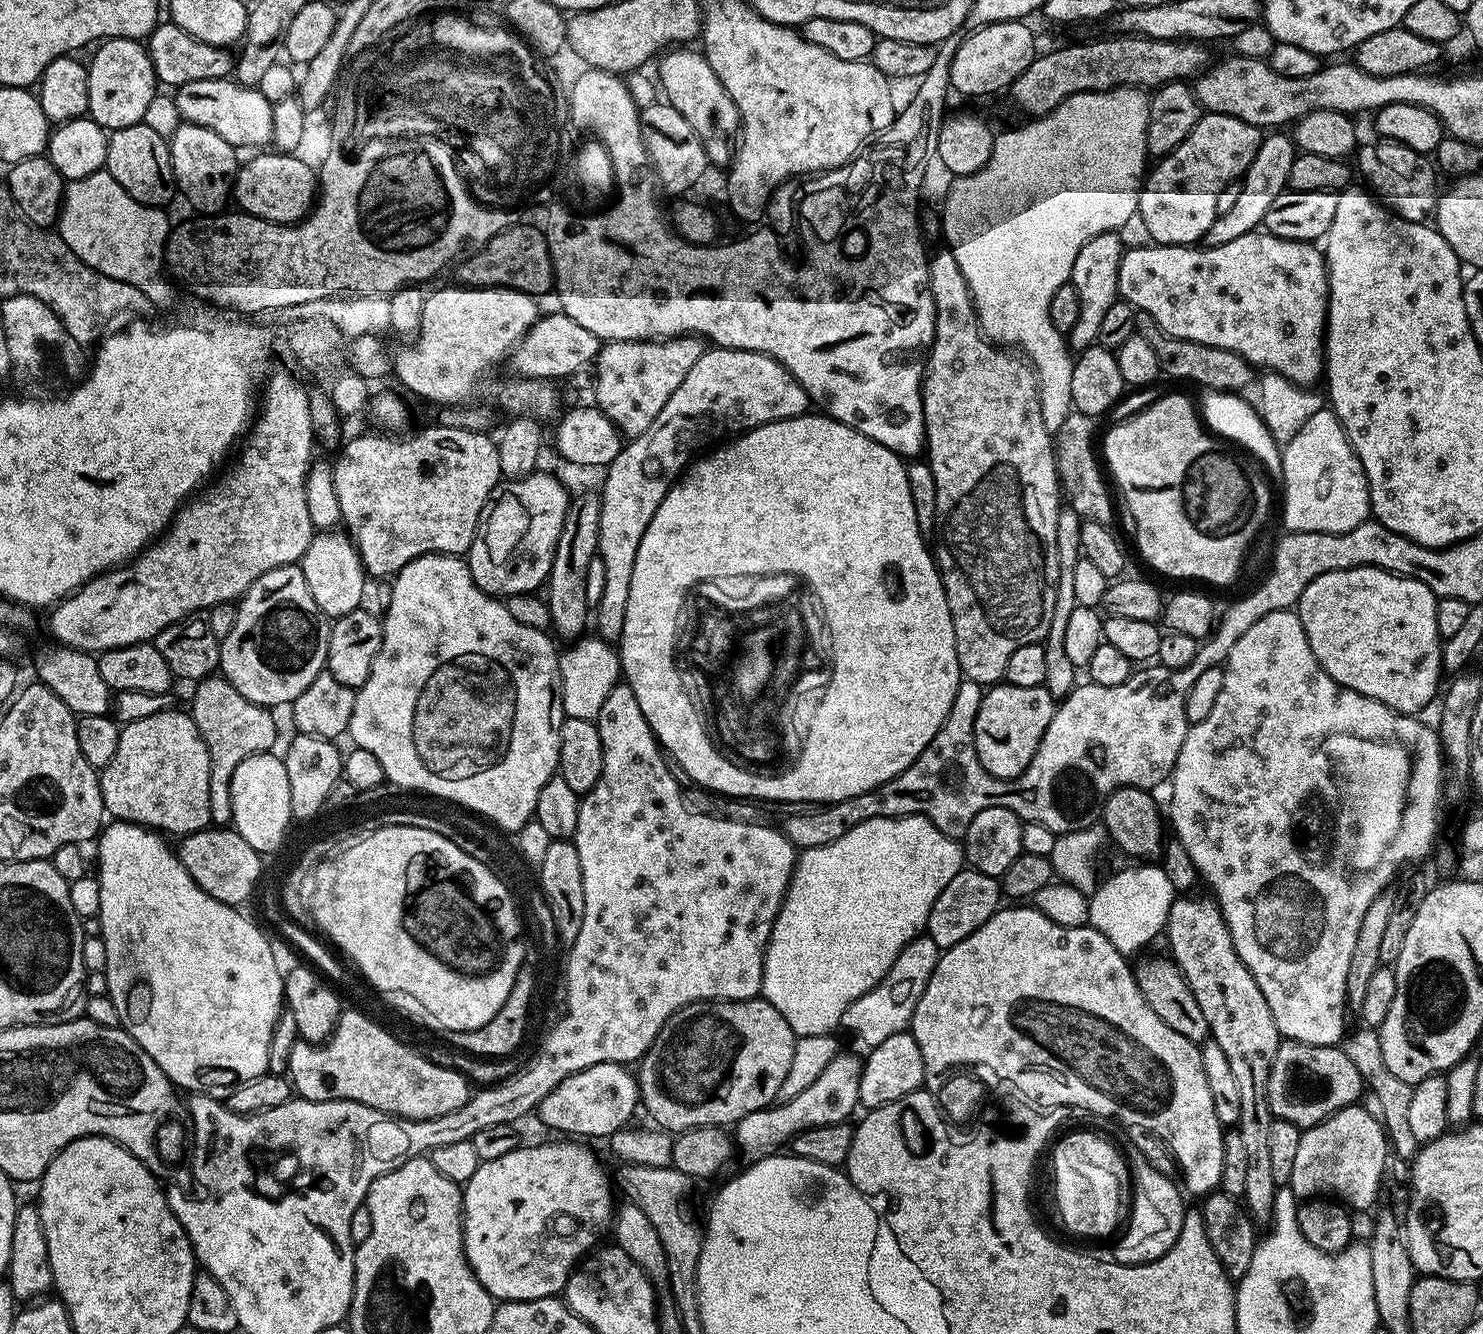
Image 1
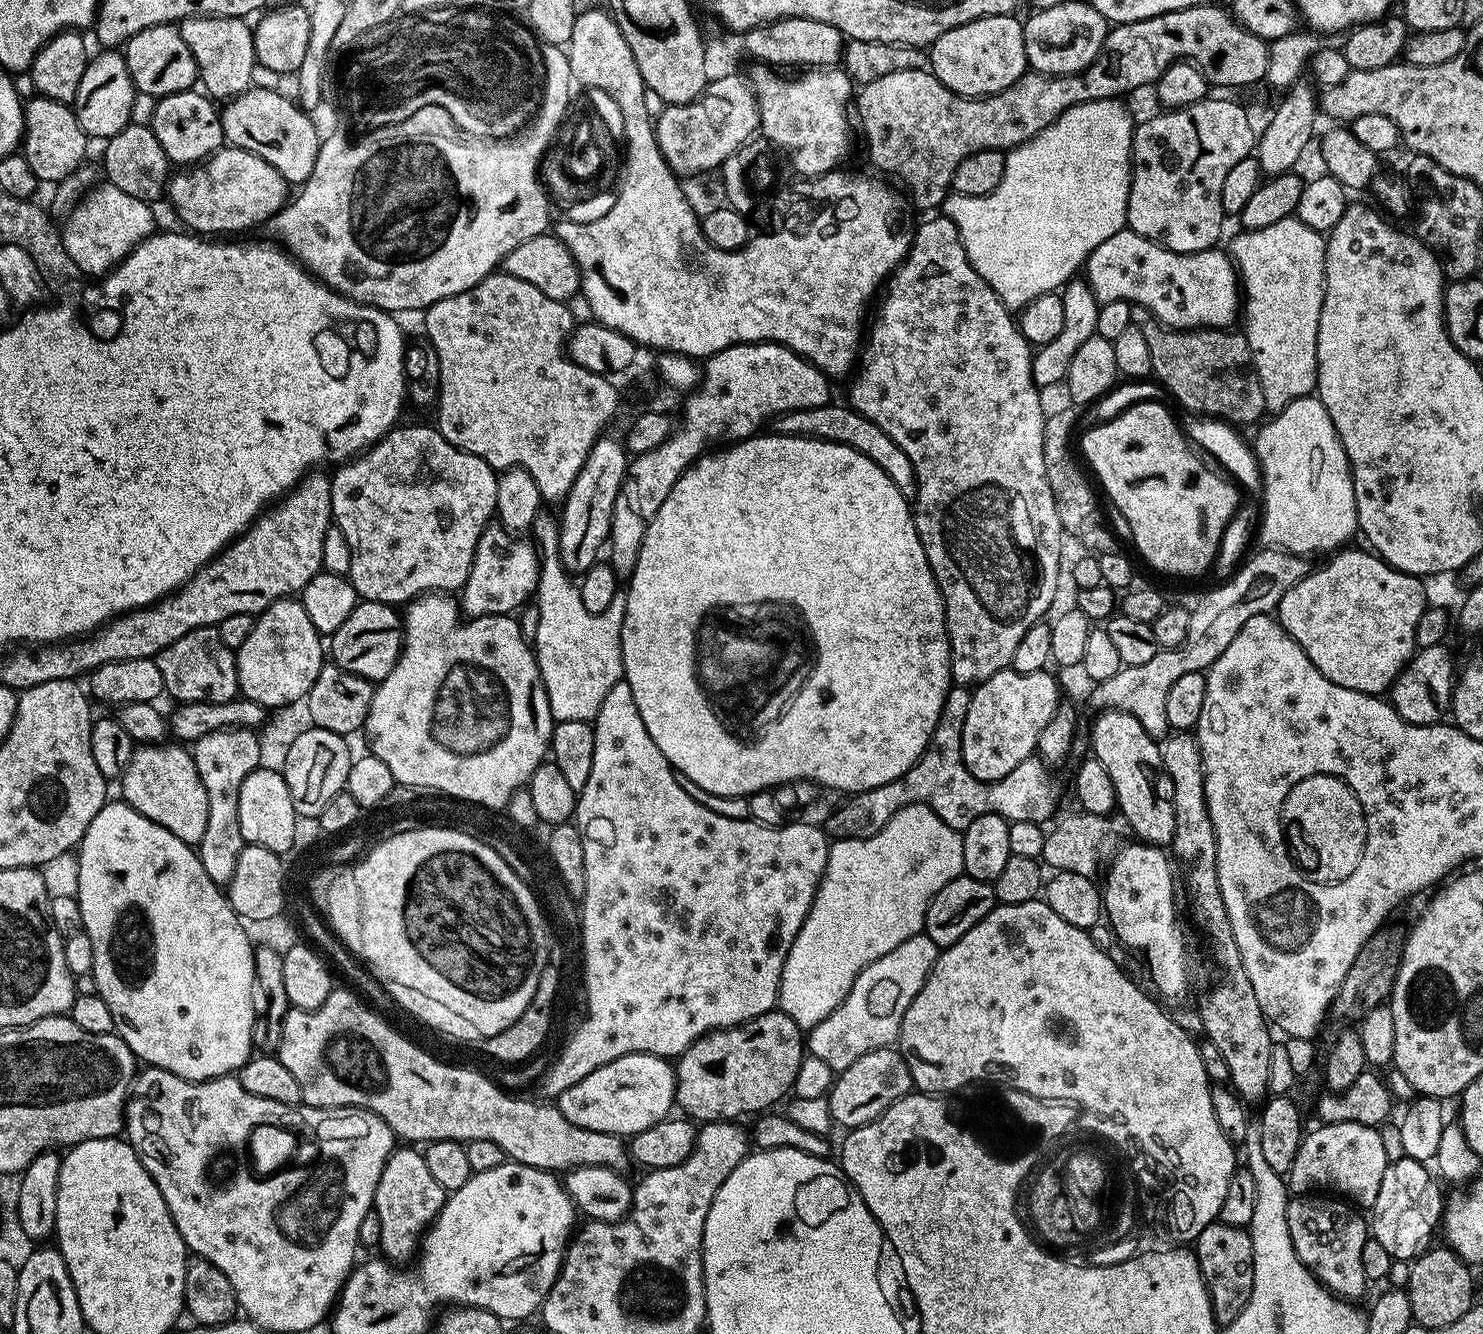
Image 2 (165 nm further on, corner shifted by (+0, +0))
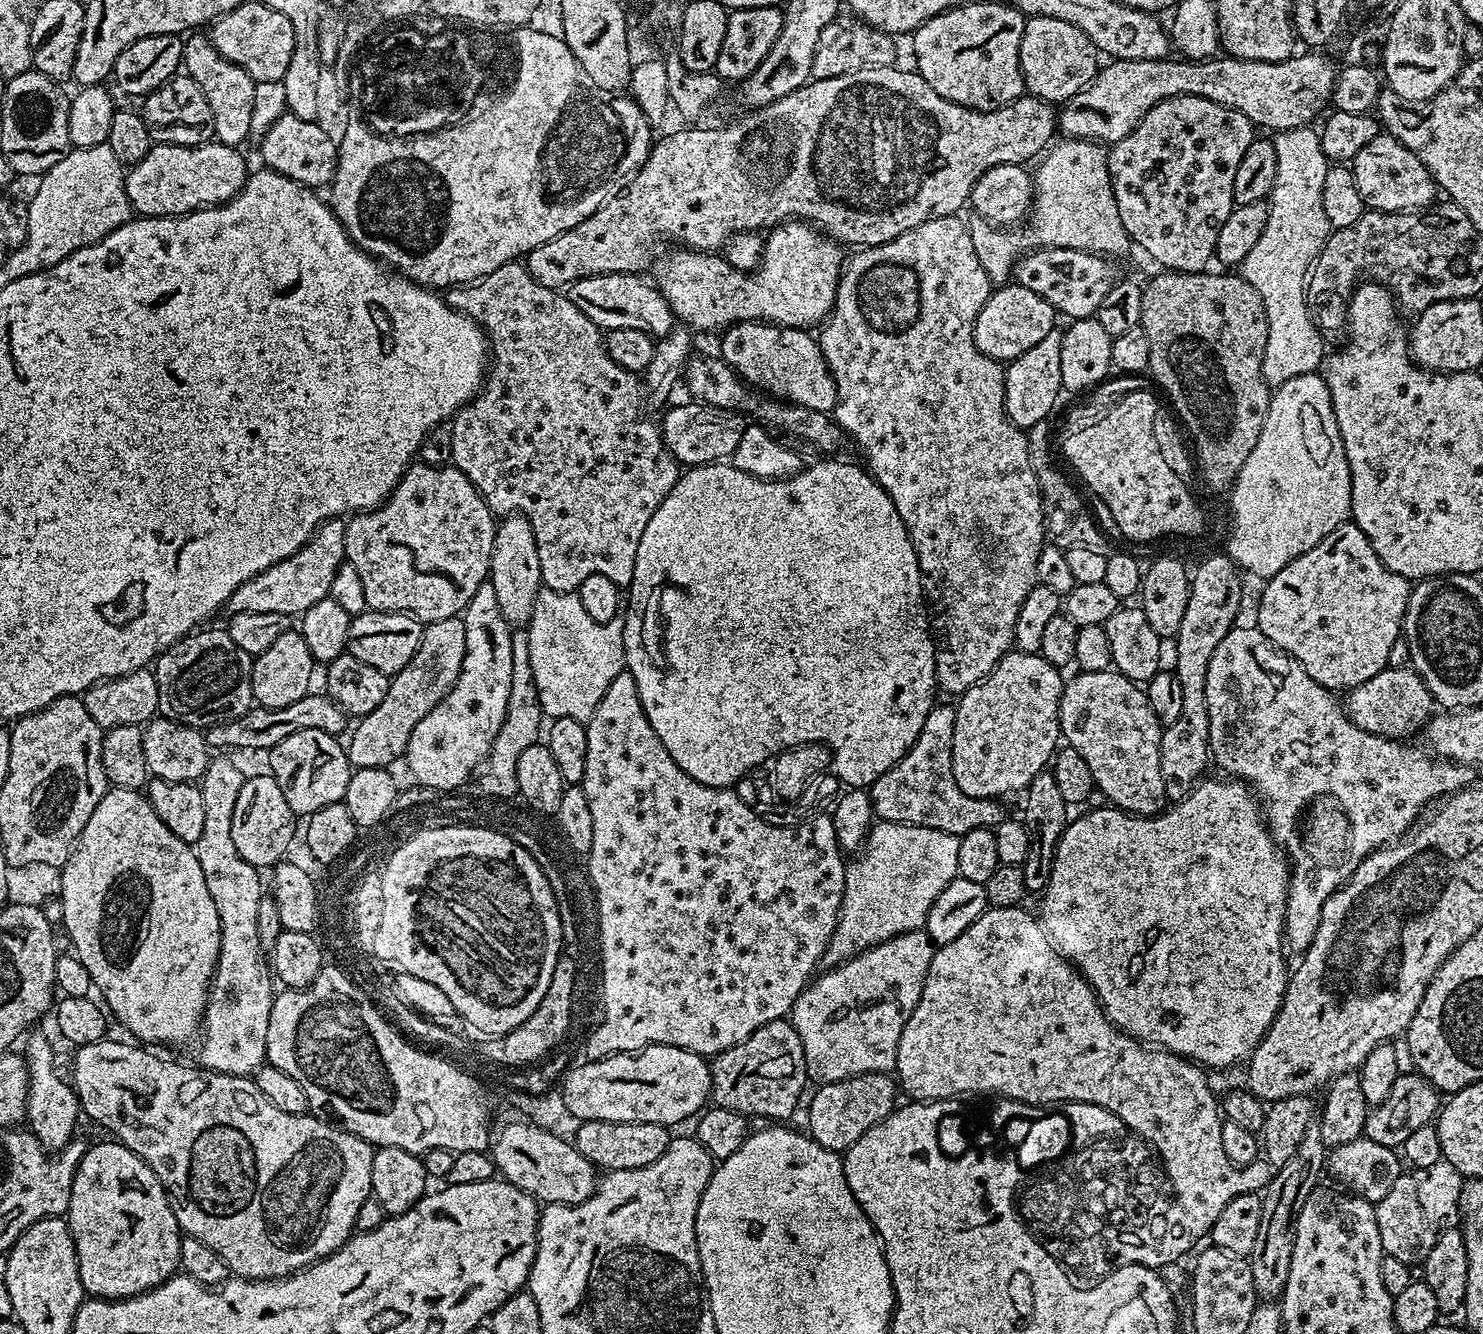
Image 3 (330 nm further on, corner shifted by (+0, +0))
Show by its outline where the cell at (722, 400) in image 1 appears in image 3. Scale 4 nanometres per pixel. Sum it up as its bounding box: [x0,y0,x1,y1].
[719,320,835,413]

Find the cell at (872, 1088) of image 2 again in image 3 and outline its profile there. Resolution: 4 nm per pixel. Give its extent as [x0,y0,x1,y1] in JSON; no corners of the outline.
[807,1072,898,1154]

